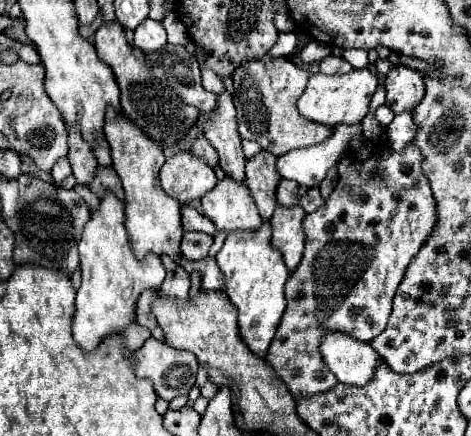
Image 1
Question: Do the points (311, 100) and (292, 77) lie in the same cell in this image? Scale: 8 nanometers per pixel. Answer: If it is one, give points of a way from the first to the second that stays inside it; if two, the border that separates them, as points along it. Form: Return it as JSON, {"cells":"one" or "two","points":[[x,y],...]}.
{"cells":"two","points":[[310,73],[308,84],[297,104],[298,109],[311,122],[323,123],[323,126],[332,126],[333,128]]}

